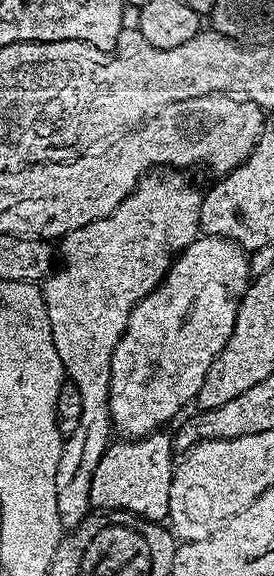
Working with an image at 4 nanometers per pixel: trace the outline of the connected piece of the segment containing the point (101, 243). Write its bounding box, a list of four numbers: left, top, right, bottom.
[41,171,203,531]

